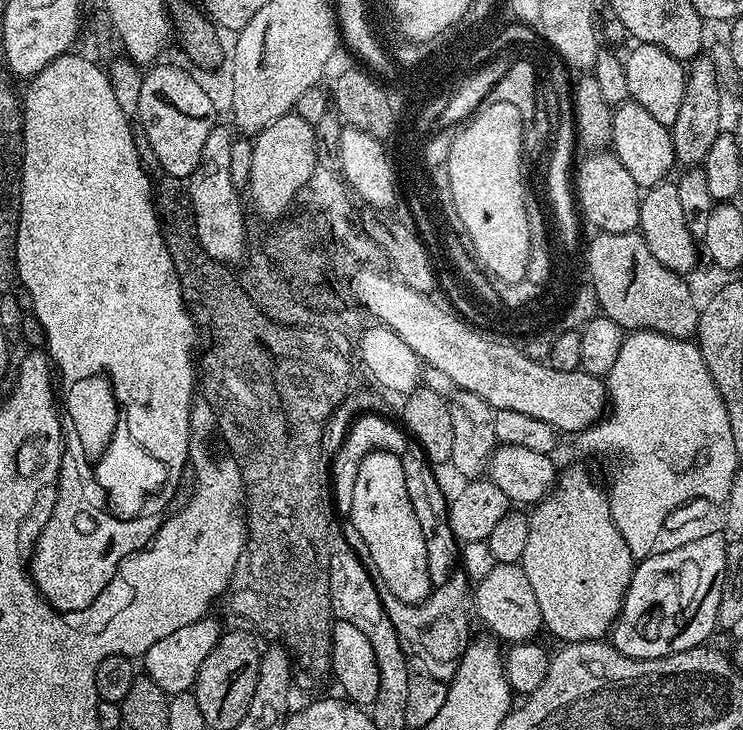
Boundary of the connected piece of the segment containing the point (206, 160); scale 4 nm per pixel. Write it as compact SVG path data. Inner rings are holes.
M217 123L206 138L206 146L202 150L202 158L194 170L194 174L186 181L186 195L196 216L196 233L198 242L210 258L219 264L232 266L242 258L242 252L250 248L248 228L244 225L244 204L240 201L241 189L230 178L230 146L234 132L224 125Z

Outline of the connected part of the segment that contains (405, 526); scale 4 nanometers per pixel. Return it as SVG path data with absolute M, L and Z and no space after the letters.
M360 468L357 470L357 478L354 485L353 500L346 504L346 510L348 510L348 516L350 519L350 527L354 530L358 530L358 534L366 542L366 546L370 549L370 565L378 566L378 574L382 581L386 582L386 586L390 592L400 598L403 603L410 605L420 606L424 601L432 594L434 585L431 580L431 571L428 568L428 551L426 550L426 538L424 537L424 531L422 526L418 522L416 517L416 511L412 505L412 499L410 494L406 490L406 477L400 473L400 468Z

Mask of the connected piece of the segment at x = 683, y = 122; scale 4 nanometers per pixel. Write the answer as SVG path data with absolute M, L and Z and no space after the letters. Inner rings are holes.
M701 54L687 65L682 106L678 106L678 118L674 118L670 126L677 165L703 165L710 154L710 146L714 146L716 139L722 135L720 119L724 116L724 108L720 105L720 90L721 79L716 75L714 62L707 55Z

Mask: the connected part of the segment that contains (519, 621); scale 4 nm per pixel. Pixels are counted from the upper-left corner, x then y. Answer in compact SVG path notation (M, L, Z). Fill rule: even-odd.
M497 563L486 578L478 581L474 588L474 612L497 641L508 640L509 645L535 641L542 632L538 598L534 598L534 590L519 564Z

